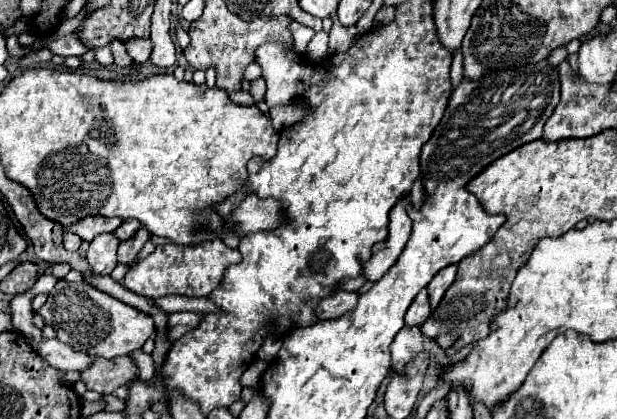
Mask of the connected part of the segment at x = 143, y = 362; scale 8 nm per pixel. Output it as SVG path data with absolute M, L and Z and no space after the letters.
M136 350L132 354L132 358L136 358L136 364L138 364L138 370L140 370L140 380L150 384L154 380L154 364L152 364L152 356L144 354L142 350Z

